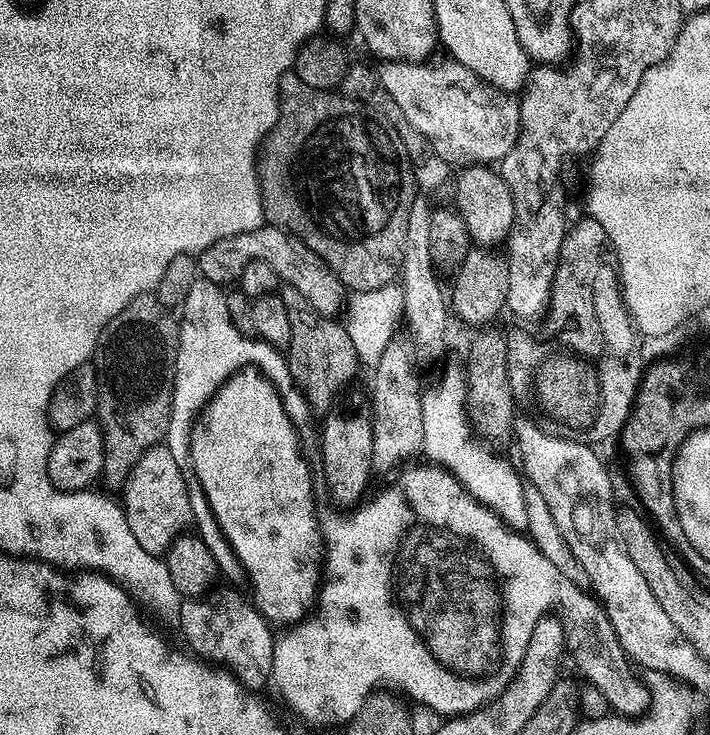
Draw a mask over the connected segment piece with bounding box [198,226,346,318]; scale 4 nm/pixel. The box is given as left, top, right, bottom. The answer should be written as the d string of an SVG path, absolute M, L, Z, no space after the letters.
M254 226L242 234L230 234L229 236L218 238L218 242L206 246L199 252L198 272L205 280L221 286L228 286L233 282L239 281L242 270L246 270L246 265L248 265L249 262L268 263L271 268L274 269L276 277L280 279L280 281L286 282L287 287L298 290L298 294L302 294L302 298L306 298L306 302L310 302L310 306L314 306L314 310L318 310L318 314L333 318L341 315L342 309L346 304L346 289L344 283L334 275L326 261L318 258L318 254L314 254L314 250L310 250L310 246L306 246L306 242L302 242L296 236L292 236L290 233L284 231L283 228Z

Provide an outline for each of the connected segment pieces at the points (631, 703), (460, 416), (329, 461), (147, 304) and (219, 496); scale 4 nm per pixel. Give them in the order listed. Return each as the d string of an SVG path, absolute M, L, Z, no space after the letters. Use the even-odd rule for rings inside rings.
M561 585L557 593L555 615L560 617L565 647L579 670L602 692L615 713L629 718L643 715L651 707L651 691L641 686L633 665L622 650L602 604L589 591L574 592Z
M448 368L440 385L432 393L423 397L422 426L424 427L424 444L432 444L432 452L440 456L440 466L451 472L468 493L481 505L491 508L507 524L516 520L516 530L527 529L532 508L528 505L528 496L524 493L525 481L517 465L495 456L488 448L483 448L472 437L473 425L470 423L468 402L468 381L465 373L456 368ZM517 472L517 473L516 473ZM521 480L521 481L520 481Z
M333 411L327 417L329 420L325 422L324 433L320 436L320 456L324 459L324 480L338 503L352 506L365 499L364 491L368 488L368 479L374 476L372 417L367 411L335 412Z
M139 292L139 294L137 296L135 296L134 299L132 299L131 302L128 303L126 305L126 307L124 307L124 309L121 310L121 312L118 313L118 315L116 315L114 317L114 319L112 319L112 321L110 321L109 324L106 325L106 327L104 328L104 331L100 333L100 341L96 344L96 351L94 353L94 367L96 370L96 377L98 378L98 398L96 399L96 411L94 413L94 416L95 416L95 419L99 423L100 433L102 433L103 436L110 436L110 434L112 434L112 436L118 436L118 440L116 440L116 442L104 442L104 468L102 471L103 483L106 482L108 484L116 484L116 486L123 485L124 480L128 476L128 472L134 466L134 464L135 464L136 460L139 458L139 456L141 454L143 454L143 452L146 451L148 448L159 445L161 443L161 441L163 441L165 439L165 437L167 437L168 427L171 424L171 396L172 396L173 360L176 356L177 323L178 323L177 317L175 315L173 315L173 313L171 316L171 314L168 312L171 312L169 305L164 304L162 301L160 301L159 295L153 294L152 292ZM114 418L122 418L122 420L130 420L130 434L128 434L128 432L122 432L122 430L126 430L126 428L122 428L122 426L120 426L120 424L118 424L118 422L116 422L116 420L114 420Z
M249 366L241 368L240 371L233 373L233 375L217 389L212 399L204 405L202 419L191 433L191 471L193 475L196 476L198 482L201 483L206 498L209 499L210 506L212 510L214 510L214 518L217 519L222 534L225 535L227 532L264 532L264 536L260 536L260 540L264 540L264 564L248 564L243 568L243 571L246 573L247 579L252 579L252 592L256 595L256 598L254 597L254 604L256 608L259 609L261 615L273 625L288 624L284 626L292 626L297 622L303 621L305 617L309 615L307 612L310 611L311 608L313 611L314 605L318 600L318 589L322 584L322 576L320 580L320 570L322 574L322 557L326 552L326 544L322 539L322 532L320 536L320 524L316 521L316 500L312 497L312 472L308 469L308 464L304 461L303 454L300 453L300 436L296 432L299 432L297 425L293 424L292 420L287 416L287 412L283 408L283 402L275 386L263 373L257 371L255 367Z

